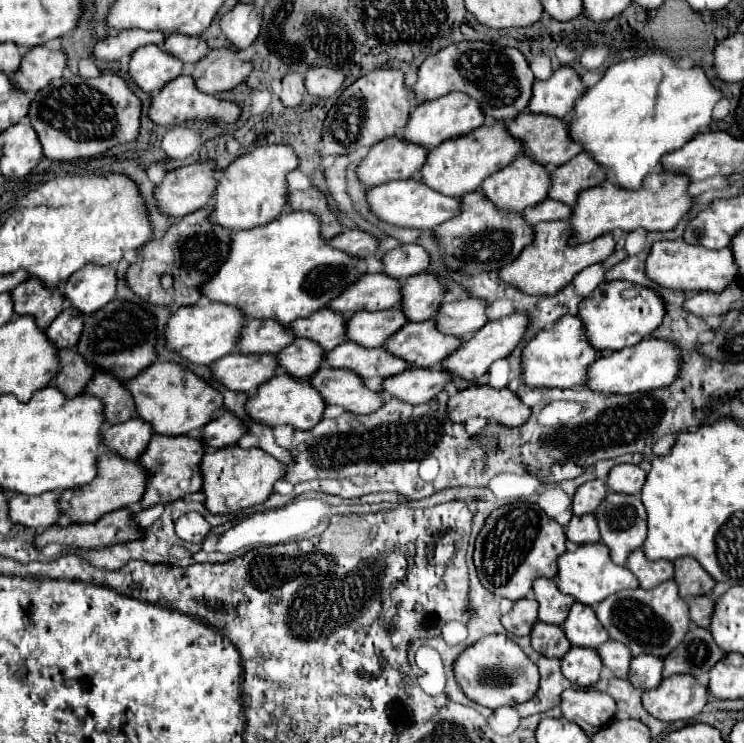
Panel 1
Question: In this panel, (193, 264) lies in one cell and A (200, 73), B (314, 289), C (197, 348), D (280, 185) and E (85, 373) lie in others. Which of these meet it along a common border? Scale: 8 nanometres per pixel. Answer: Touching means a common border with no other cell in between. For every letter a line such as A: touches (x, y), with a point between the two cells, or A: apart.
A: apart
B: touches (219, 267)
C: touches (188, 305)
D: touches (218, 222)
E: apart

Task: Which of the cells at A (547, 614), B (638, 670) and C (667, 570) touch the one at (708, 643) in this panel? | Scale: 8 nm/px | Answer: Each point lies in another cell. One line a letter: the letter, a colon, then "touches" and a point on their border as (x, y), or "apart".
A: apart
B: touches (662, 668)
C: apart

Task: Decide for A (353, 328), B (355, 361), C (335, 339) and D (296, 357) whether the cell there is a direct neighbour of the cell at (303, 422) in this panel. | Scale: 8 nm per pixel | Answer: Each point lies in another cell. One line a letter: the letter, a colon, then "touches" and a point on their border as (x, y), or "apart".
A: apart
B: apart
C: apart
D: touches (295, 377)

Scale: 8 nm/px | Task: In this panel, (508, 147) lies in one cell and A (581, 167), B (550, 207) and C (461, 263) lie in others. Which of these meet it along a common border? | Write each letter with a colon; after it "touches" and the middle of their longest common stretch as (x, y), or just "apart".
A: apart
B: apart
C: touches (470, 192)

